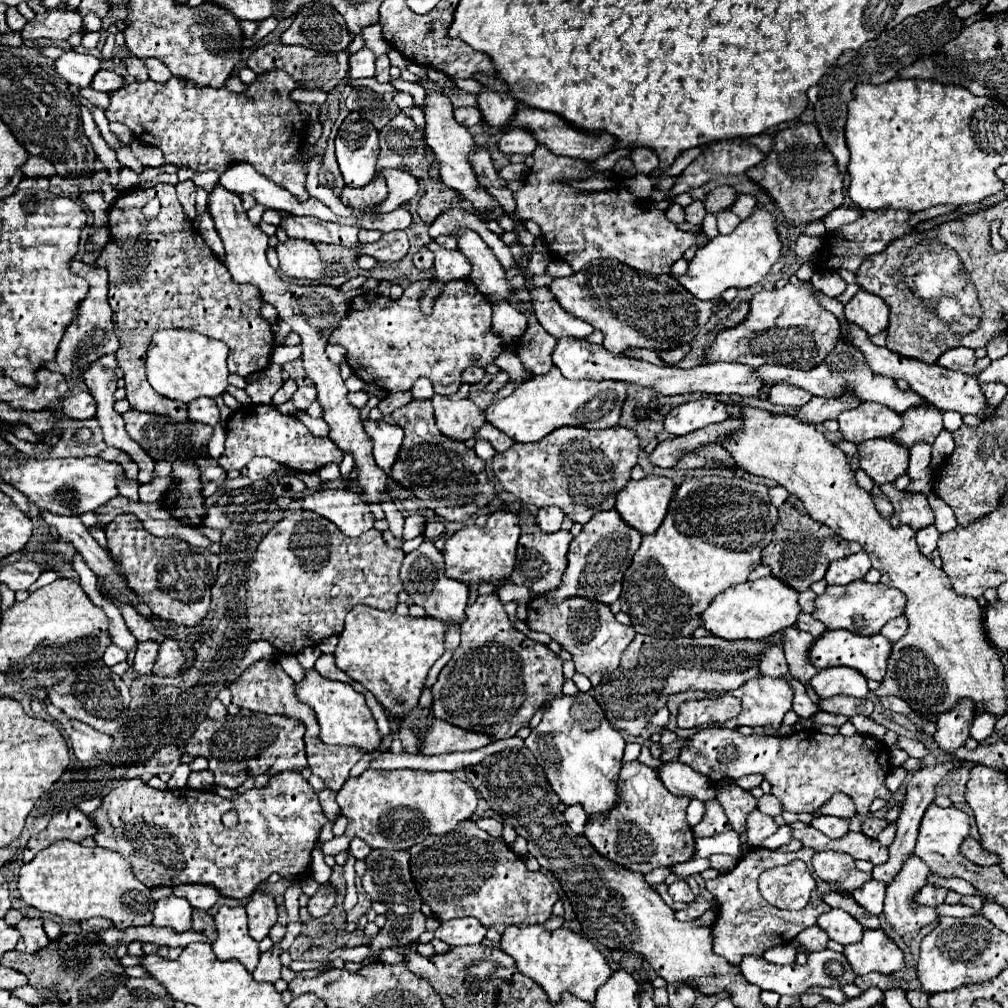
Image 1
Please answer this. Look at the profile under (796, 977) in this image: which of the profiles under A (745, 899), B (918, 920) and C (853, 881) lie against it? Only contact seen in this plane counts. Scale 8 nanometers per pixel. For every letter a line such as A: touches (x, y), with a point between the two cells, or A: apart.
A: touches (748, 955)
B: apart
C: apart

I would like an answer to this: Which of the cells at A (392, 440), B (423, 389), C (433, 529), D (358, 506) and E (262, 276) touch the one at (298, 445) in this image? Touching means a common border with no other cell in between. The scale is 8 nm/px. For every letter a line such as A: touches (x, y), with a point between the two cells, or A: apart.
A: apart
B: apart
C: apart
D: apart
E: touches (335, 444)

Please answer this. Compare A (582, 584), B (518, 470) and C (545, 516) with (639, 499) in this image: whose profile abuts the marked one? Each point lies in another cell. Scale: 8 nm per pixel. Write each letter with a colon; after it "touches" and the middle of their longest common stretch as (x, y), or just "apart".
A: touches (627, 522)
B: touches (619, 490)
C: apart

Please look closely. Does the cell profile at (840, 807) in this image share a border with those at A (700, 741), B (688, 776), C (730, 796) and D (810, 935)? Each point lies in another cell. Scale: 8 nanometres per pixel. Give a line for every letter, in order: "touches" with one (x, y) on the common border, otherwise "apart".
A: touches (843, 793)
B: apart
C: apart
D: apart

